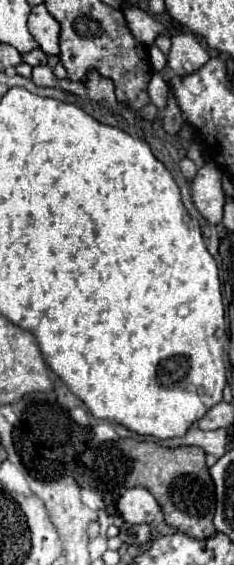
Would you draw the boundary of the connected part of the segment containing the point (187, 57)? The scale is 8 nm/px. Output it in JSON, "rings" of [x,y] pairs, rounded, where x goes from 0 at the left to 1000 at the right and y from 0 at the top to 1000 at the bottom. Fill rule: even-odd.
{"rings":[[[769,58],[735,65],[735,87],[718,94],[718,119],[752,133],[808,133],[846,126],[897,104],[889,90],[838,73],[821,58]]]}

